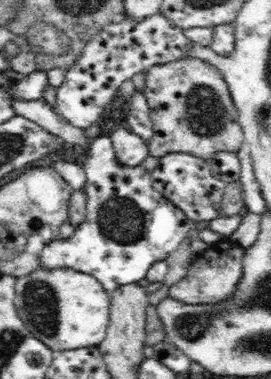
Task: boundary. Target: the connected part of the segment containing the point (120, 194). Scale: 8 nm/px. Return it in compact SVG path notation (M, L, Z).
M91 135L88 148L78 158L86 174L85 191L87 195L86 218L75 227L69 238L52 240L43 248L39 265L50 268L73 268L79 272L90 273L97 281L102 282L103 289L111 293L115 289L146 278L147 271L156 262L174 251L188 237L190 228L196 224L188 219L186 213L167 200L154 187L151 171L142 165L125 165L117 159L114 142L109 137Z

